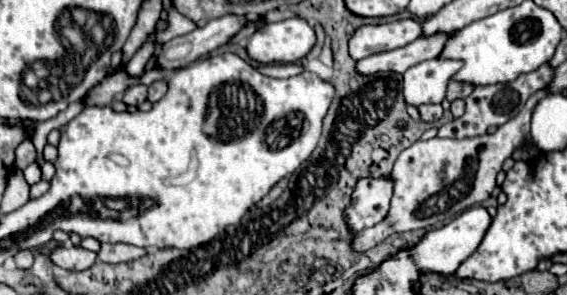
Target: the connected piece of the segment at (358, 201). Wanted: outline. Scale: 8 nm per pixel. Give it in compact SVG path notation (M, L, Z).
M361 179L351 195L347 223L353 231L363 231L385 219L393 195L391 179Z

